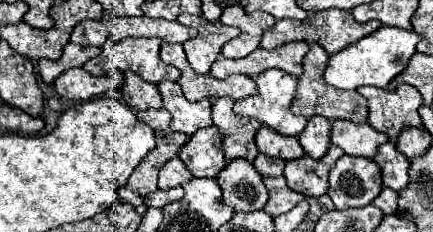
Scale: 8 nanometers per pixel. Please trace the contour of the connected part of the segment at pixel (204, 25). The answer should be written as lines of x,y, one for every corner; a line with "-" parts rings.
200,18
198,36
184,42
184,52
190,66
200,74
208,74
212,64
220,58
222,46
238,34
240,30
234,26
226,26
222,22
208,22

